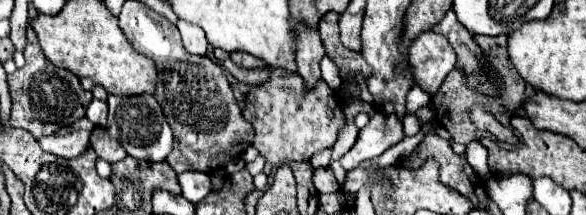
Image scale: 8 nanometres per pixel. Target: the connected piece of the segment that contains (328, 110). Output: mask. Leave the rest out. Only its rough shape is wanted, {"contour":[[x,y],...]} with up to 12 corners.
{"contour":[[273,76],[245,96],[253,146],[275,166],[331,148],[345,126],[327,82]]}

